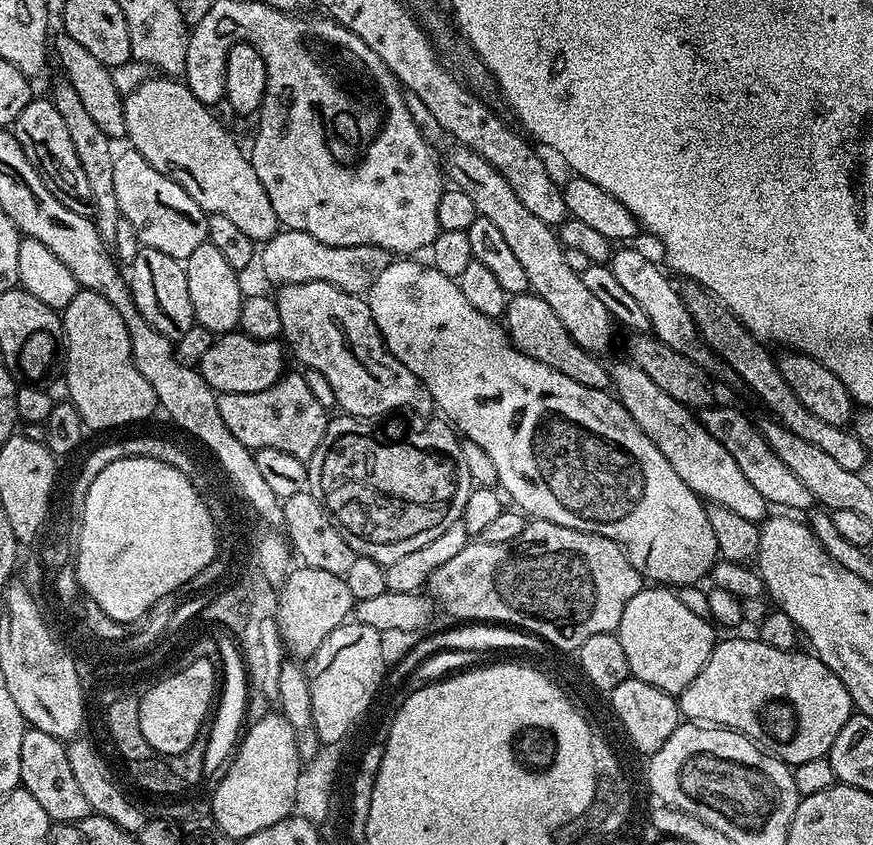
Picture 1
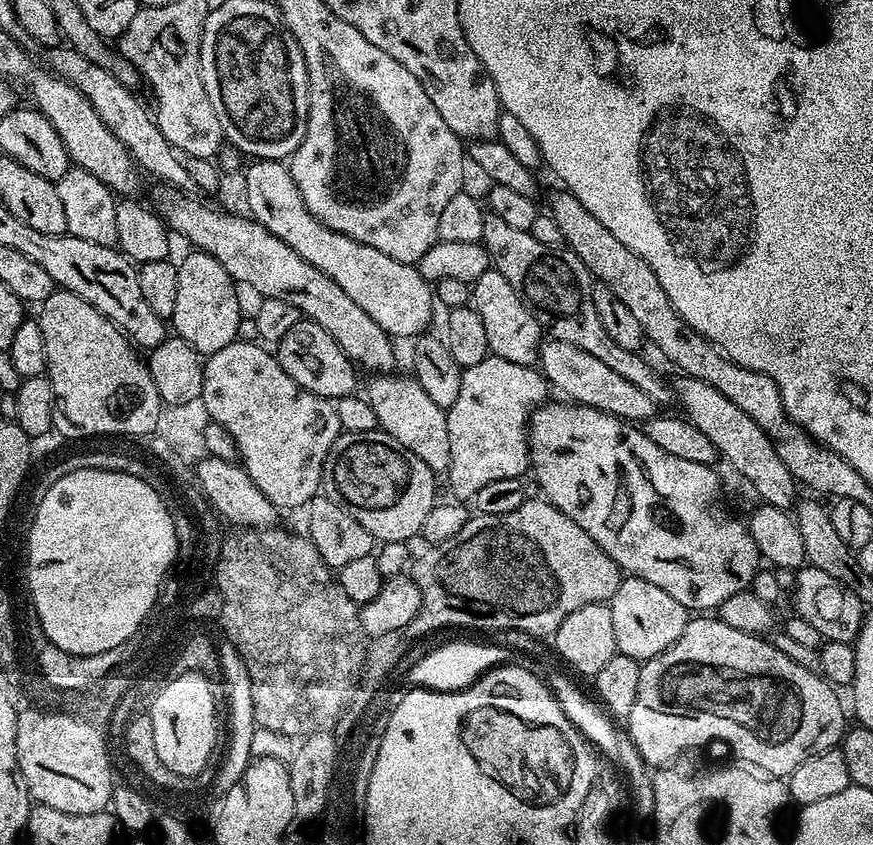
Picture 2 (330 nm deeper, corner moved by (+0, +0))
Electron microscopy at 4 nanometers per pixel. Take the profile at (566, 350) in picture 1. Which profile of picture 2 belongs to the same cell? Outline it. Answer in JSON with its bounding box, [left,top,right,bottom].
[470,268,542,366]

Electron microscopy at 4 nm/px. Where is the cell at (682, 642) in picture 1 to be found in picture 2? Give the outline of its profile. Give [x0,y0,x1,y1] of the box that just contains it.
[610,575,690,662]

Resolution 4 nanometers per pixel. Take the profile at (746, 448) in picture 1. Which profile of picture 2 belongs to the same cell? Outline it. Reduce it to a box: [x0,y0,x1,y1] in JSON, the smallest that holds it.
[539,338,658,422]

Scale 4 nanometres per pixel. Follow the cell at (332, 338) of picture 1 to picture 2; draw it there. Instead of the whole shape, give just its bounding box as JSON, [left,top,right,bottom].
[366,374,450,474]

